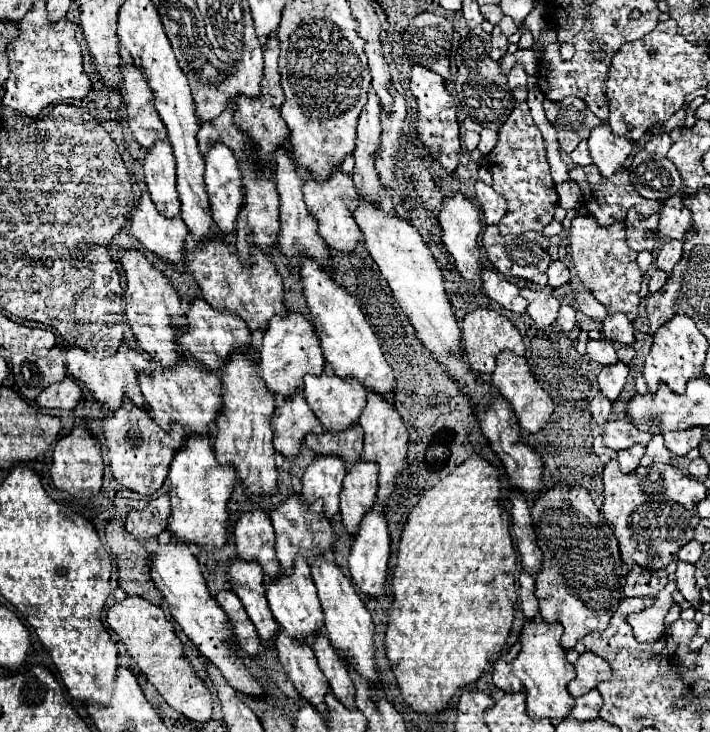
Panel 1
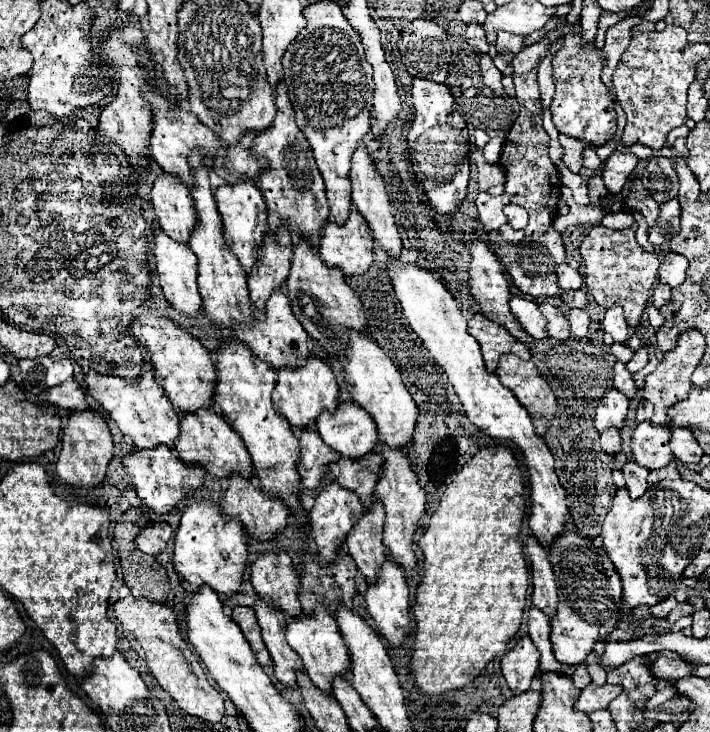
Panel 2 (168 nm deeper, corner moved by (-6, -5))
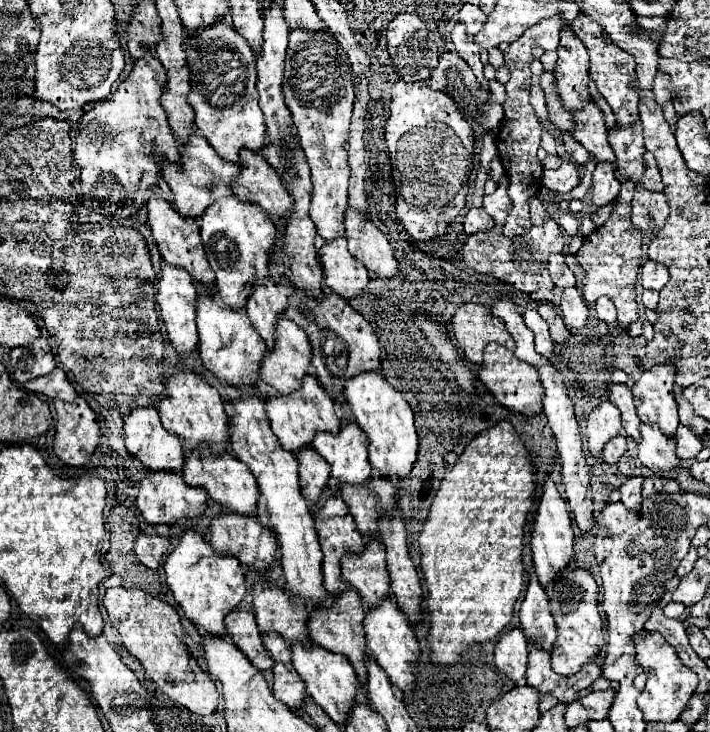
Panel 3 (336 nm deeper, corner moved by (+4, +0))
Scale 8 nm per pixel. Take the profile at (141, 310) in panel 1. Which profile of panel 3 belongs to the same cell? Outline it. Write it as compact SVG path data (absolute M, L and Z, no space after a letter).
M176 371L166 377L166 393L158 399L158 415L166 431L184 439L184 451L194 449L198 443L206 443L210 451L228 449L228 417L224 403L204 375L194 371Z

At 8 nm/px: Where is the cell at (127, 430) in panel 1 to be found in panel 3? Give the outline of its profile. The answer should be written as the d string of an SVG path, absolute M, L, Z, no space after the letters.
M146 471L144 479L138 481L138 497L136 505L142 511L144 519L148 523L176 523L186 517L196 517L202 515L206 509L206 491L202 487L190 487L184 483L182 475L176 471Z

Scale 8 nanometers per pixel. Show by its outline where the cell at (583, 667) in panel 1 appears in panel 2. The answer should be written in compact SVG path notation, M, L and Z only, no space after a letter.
M588 684L588 688L582 690L578 702L576 702L576 710L590 714L594 710L604 710L608 708L608 704L622 692L624 688L620 686L612 686L612 684L604 684L604 686L594 686Z

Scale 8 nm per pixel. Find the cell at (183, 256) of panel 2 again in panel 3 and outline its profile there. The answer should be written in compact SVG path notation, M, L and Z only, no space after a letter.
M160 265L160 279L158 279L158 293L156 301L160 307L162 321L166 325L168 337L178 353L190 353L198 345L198 331L194 325L194 301L196 301L196 287L192 285L192 277L188 271L182 271L182 267L170 267Z

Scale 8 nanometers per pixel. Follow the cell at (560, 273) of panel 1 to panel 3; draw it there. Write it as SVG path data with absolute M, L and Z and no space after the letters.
M562 253L550 255L548 271L550 271L552 283L554 283L556 287L560 287L560 289L566 289L566 287L574 287L574 285L576 285L576 277L574 277L574 273L566 267Z

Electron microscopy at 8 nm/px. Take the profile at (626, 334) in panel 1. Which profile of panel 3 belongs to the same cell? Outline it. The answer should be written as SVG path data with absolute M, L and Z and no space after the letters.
M600 297L594 303L594 313L596 313L596 317L600 321L604 321L608 325L614 325L616 323L616 307L614 307L614 303L608 297Z

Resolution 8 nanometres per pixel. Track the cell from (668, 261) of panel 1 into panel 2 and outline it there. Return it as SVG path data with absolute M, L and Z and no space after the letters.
M668 252L662 258L660 270L658 270L658 280L662 284L668 284L668 286L676 288L676 286L680 286L684 282L686 268L688 268L688 260L684 260L684 256L674 254L674 252Z

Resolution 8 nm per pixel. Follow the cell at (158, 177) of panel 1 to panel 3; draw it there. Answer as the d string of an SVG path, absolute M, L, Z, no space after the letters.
M152 197L146 203L146 207L148 207L148 223L150 223L150 229L152 229L152 235L156 239L162 259L172 265L184 267L192 275L192 279L198 279L198 283L202 283L204 287L210 287L214 281L214 271L210 271L208 259L204 255L204 245L200 241L200 229L198 229L196 219L180 215L168 201L158 199L158 197Z

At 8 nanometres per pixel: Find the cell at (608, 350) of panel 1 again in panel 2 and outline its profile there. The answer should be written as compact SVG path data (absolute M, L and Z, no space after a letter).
M616 362L614 364L614 388L620 390L628 400L634 400L636 398L636 384L630 376L630 372L626 370L626 364L622 362Z

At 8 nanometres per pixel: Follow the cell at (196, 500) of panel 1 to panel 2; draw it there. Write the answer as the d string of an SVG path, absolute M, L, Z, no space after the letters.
M186 498L186 510L180 518L180 526L176 530L174 540L174 568L180 580L186 580L188 592L198 592L204 584L210 586L218 596L230 598L240 592L244 568L248 562L244 530L236 520L224 520L220 506L210 502L194 502L194 498Z

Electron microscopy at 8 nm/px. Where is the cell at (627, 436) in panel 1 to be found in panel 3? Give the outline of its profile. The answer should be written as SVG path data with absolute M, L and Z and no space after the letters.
M642 423L640 431L642 431L642 439L638 443L636 457L642 461L642 465L652 469L654 473L680 467L680 461L674 453L676 441L672 437L662 435L662 431L654 423Z

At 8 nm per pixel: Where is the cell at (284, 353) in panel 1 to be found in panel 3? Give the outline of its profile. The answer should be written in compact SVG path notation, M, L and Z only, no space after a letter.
M306 375L302 379L300 389L292 391L290 395L274 395L266 399L266 415L270 419L272 433L280 439L280 445L288 451L298 451L304 445L310 445L316 431L336 431L340 419L334 413L334 401L328 391L320 385L314 375Z

